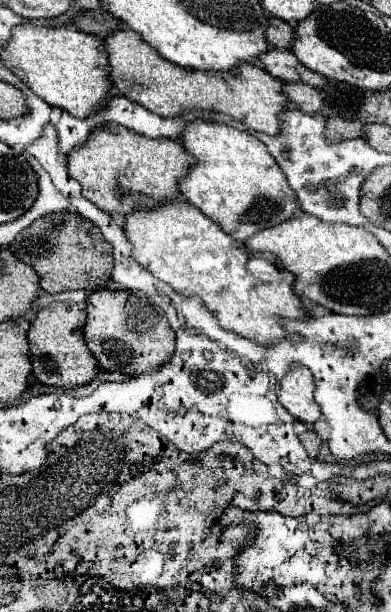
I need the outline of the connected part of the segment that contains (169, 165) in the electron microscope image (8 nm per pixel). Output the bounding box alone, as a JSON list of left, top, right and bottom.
[67,124,195,216]

